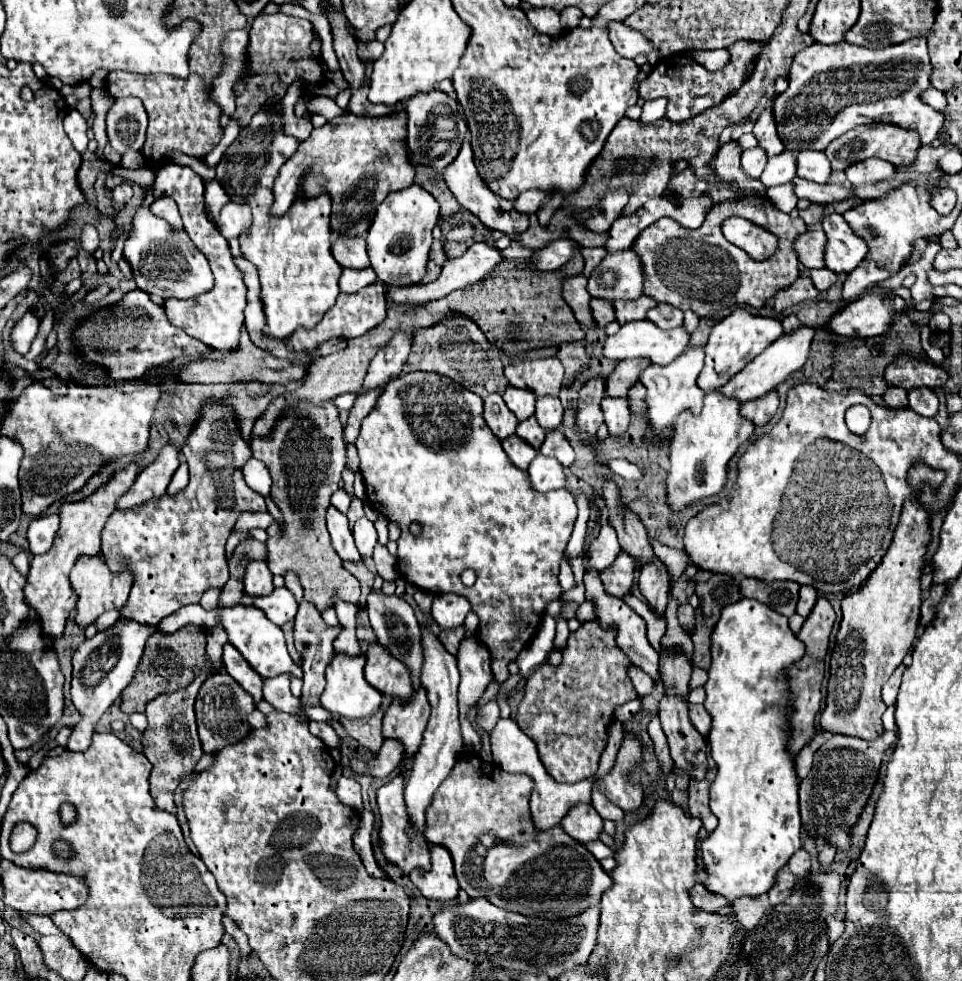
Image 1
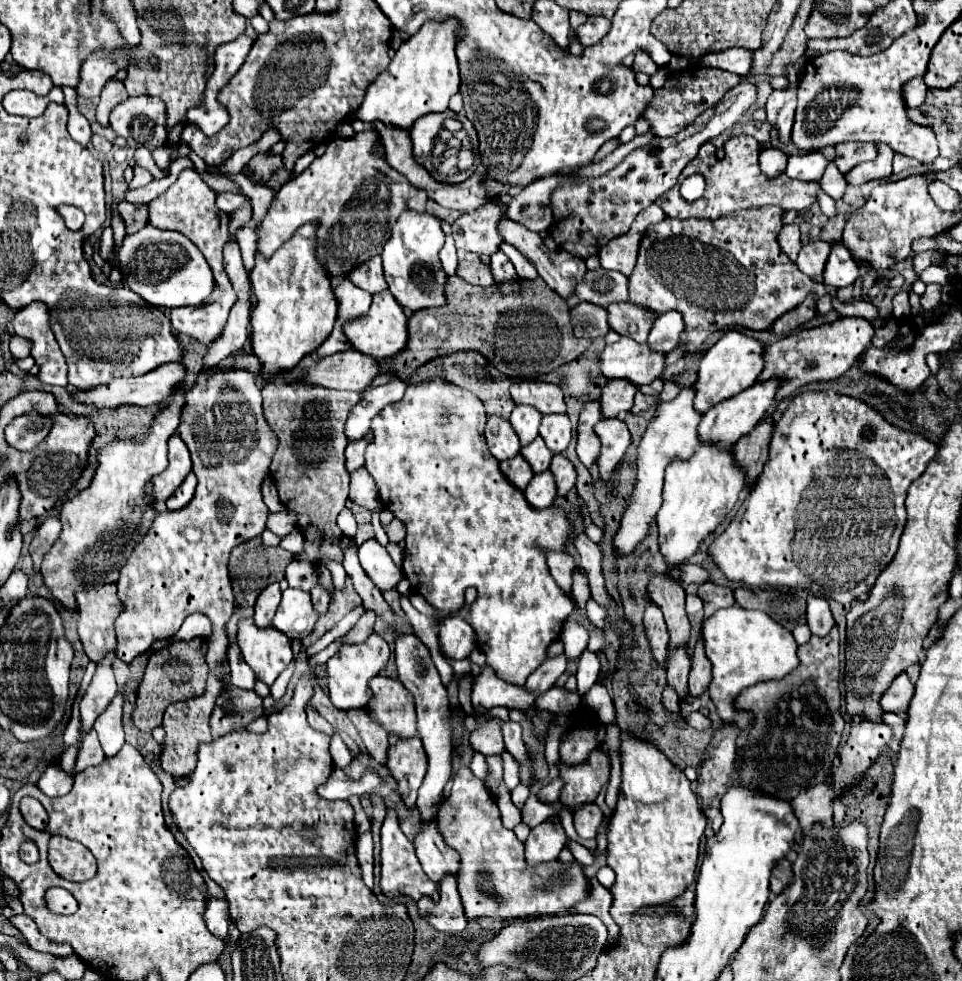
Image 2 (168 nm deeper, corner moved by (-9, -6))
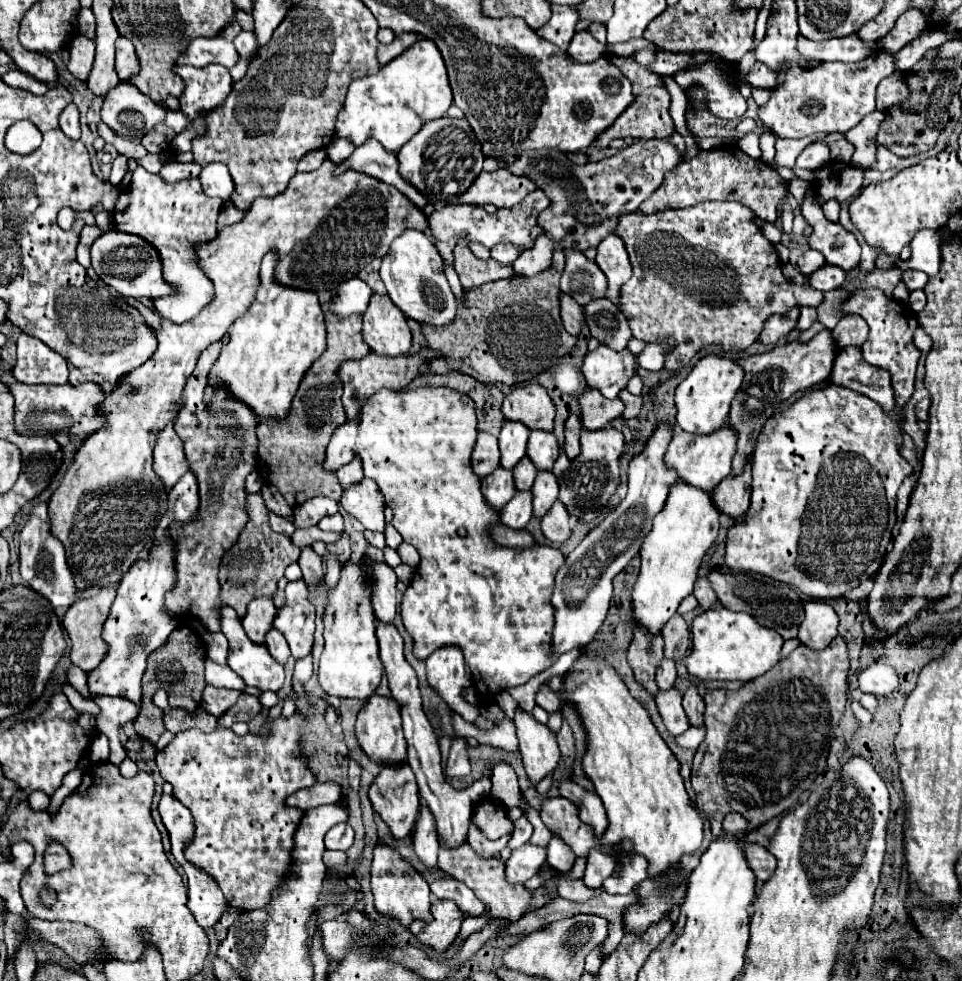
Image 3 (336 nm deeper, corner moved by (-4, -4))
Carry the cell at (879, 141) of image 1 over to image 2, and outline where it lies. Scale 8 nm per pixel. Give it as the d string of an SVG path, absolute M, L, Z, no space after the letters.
M838 143L834 163L842 173L848 173L854 165L862 161L872 161L876 157L876 147L872 143L858 145L858 143Z

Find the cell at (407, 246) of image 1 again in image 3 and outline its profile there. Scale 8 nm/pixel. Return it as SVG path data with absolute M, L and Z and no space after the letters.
M409 229L401 233L393 241L389 253L383 257L379 275L387 287L387 295L407 317L431 325L447 325L453 321L457 313L455 295L443 275L441 255L423 231Z

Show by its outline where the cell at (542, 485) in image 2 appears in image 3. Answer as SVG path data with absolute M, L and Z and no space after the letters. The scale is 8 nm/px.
M515 493L515 497L501 509L503 525L511 525L511 529L523 529L533 517L533 493Z

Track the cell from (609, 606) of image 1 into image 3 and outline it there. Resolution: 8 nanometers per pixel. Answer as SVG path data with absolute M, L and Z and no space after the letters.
M557 501L549 513L543 517L541 521L541 529L543 535L551 541L551 543L565 543L571 537L571 527L569 527L569 511L565 507L565 503Z

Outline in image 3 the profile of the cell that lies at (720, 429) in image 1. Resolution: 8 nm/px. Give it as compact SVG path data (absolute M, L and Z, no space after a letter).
M681 481L673 483L663 511L657 513L653 529L639 549L641 575L631 597L635 619L651 633L659 633L661 627L677 613L679 603L693 593L701 557L713 545L717 531L719 509L713 503L713 493L701 493L701 489L681 485Z

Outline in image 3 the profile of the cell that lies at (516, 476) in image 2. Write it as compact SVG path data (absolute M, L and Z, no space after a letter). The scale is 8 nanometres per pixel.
M501 465L481 481L481 489L485 499L495 507L501 509L517 489L513 489L513 471L511 469L501 469Z

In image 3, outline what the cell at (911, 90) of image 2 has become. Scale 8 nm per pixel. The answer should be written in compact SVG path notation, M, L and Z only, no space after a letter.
M895 71L887 79L879 83L877 89L877 109L889 111L895 105L901 105L905 99L909 99L911 91L905 79L905 71Z

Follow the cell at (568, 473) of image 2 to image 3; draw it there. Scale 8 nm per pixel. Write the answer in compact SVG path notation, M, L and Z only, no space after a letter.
M539 471L533 483L533 515L543 517L557 501L557 495L559 495L557 477L551 471L549 473Z

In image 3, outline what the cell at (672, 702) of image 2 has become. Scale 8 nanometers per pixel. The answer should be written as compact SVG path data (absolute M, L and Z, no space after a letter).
M663 659L661 667L657 669L657 685L661 691L669 691L675 687L675 679L677 679L677 671L675 671L675 663Z

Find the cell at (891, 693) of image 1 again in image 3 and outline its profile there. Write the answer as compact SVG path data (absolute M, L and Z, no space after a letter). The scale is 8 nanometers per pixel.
M879 659L859 673L859 689L875 697L885 697L899 689L899 679L895 669L887 661Z

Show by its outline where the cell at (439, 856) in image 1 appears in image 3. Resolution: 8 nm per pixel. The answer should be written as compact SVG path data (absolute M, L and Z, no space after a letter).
M437 899L431 905L431 913L433 913L431 923L413 921L409 929L413 931L413 935L417 935L421 943L431 945L437 951L445 951L461 929L463 913L457 909L457 905L453 905L453 901L441 901L441 899Z

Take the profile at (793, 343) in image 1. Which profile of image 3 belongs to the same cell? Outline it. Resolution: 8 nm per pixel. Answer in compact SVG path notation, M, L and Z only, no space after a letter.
M725 423L717 433L709 433L709 435L685 433L681 427L677 427L669 443L669 449L665 453L665 463L677 469L681 481L711 491L723 477L729 475L733 461L731 457L735 451L737 451L737 431L729 423Z

